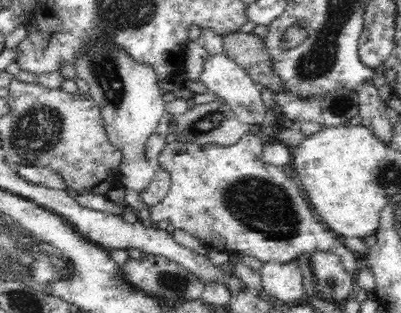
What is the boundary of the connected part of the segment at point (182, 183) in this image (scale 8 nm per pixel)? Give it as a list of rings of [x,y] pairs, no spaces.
[[[248,134],[235,145],[199,145],[193,142],[173,141],[154,161],[154,166],[165,168],[171,174],[167,196],[156,205],[148,207],[154,226],[171,224],[176,231],[184,231],[196,237],[208,248],[217,247],[231,255],[243,254],[257,258],[261,263],[291,262],[313,253],[332,252],[339,256],[347,273],[355,275],[358,264],[355,255],[347,249],[343,238],[333,233],[318,217],[305,196],[302,186],[286,177],[281,168],[268,165],[262,159],[264,141],[255,134]]]

